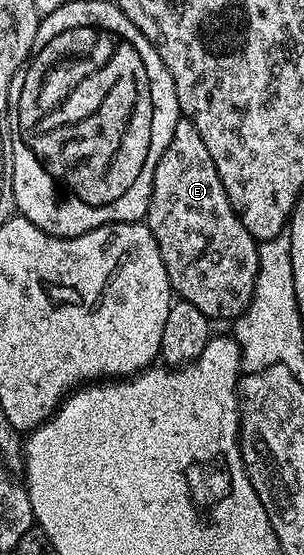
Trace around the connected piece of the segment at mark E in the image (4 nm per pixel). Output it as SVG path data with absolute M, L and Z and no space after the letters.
M179 118L174 124L174 133L166 140L166 149L156 166L150 205L144 217L156 242L160 246L160 258L168 270L171 289L181 299L192 302L212 322L227 320L233 322L246 311L254 297L254 283L258 277L258 245L252 234L240 222L230 205L228 194L220 182L220 174L200 138L200 130L192 121Z

